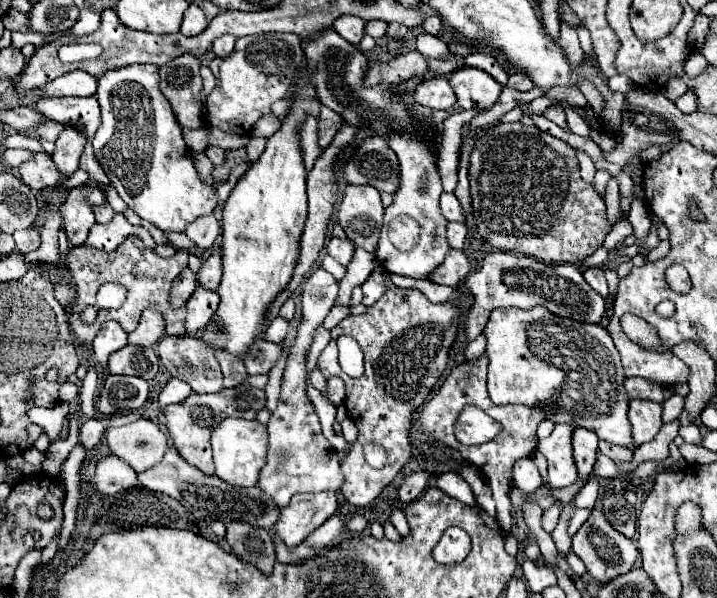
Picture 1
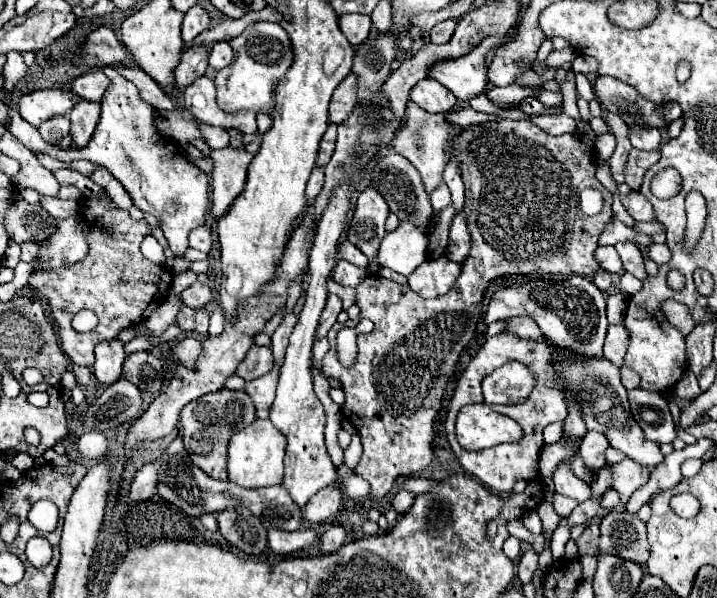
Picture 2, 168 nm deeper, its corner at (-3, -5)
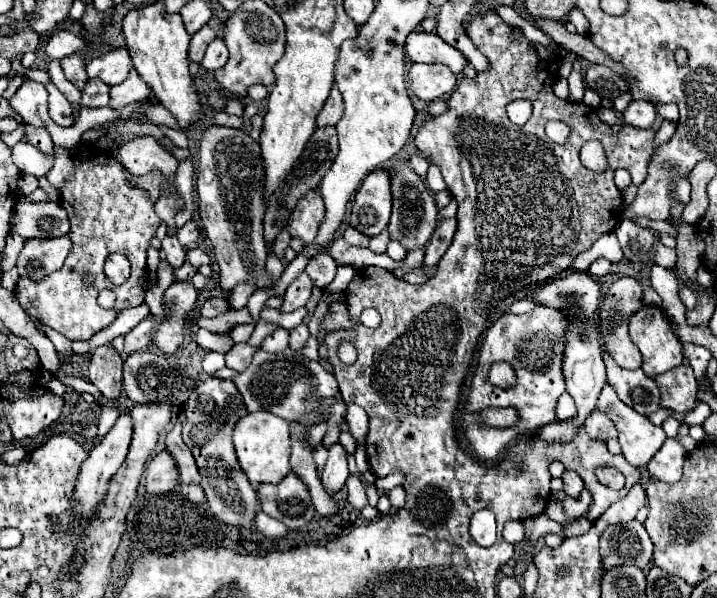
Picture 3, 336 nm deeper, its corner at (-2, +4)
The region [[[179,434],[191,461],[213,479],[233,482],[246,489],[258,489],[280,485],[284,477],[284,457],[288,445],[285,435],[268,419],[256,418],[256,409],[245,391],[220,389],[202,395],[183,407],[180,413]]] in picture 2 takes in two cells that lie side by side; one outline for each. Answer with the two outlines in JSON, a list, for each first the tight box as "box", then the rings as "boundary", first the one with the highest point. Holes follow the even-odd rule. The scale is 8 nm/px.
[{"box":[179,389,256,482],"boundary":[[[220,389],[202,395],[183,407],[180,413],[179,434],[191,461],[213,479],[228,482],[228,444],[231,436],[255,421],[256,409],[245,391]]]},{"box":[228,418,287,489],"boundary":[[[255,418],[253,423],[231,436],[228,444],[228,482],[233,482],[246,489],[282,484],[287,445],[287,438],[269,418]]]}]

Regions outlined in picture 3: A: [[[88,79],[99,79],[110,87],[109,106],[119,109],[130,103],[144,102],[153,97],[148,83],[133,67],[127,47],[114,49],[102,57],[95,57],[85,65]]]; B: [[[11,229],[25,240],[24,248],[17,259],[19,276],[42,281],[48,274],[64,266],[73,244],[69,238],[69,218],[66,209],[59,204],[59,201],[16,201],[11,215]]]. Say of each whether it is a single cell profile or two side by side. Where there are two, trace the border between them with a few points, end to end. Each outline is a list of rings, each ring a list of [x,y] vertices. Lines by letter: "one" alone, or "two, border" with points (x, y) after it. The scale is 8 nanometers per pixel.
A: two, border (132, 66), (127, 73), (126, 79), (110, 87)
B: two, border (68, 235), (57, 235), (48, 238), (33, 237), (25, 241)

